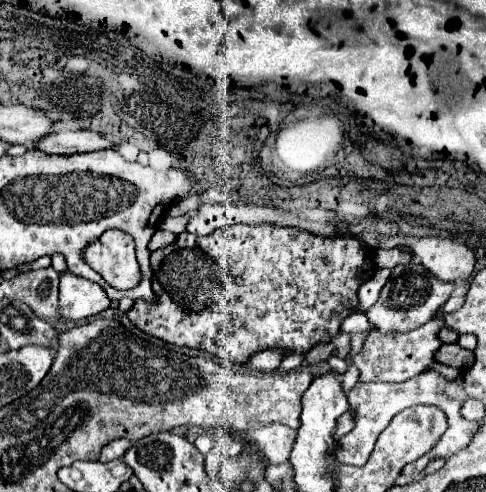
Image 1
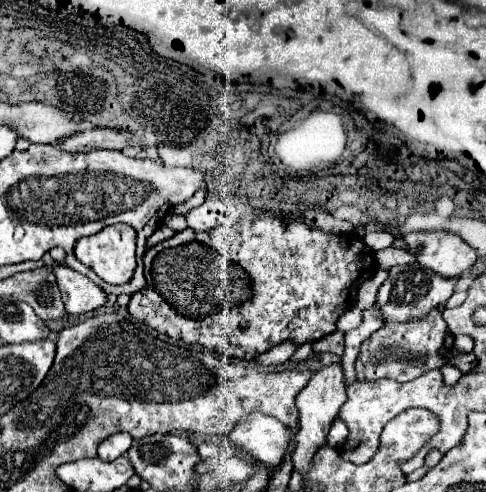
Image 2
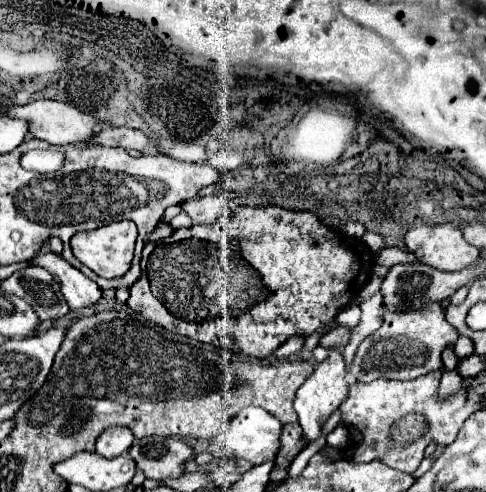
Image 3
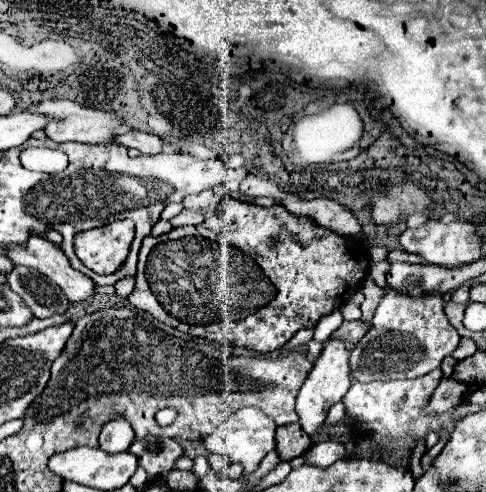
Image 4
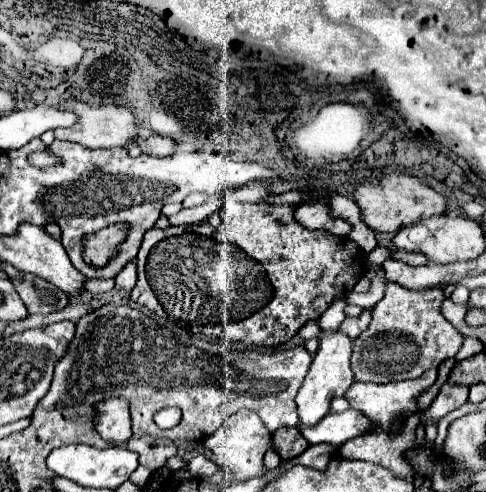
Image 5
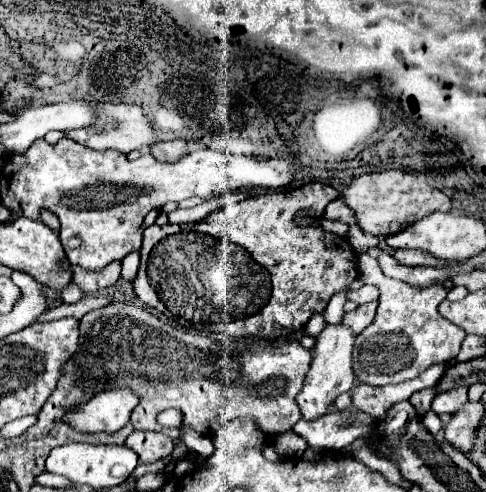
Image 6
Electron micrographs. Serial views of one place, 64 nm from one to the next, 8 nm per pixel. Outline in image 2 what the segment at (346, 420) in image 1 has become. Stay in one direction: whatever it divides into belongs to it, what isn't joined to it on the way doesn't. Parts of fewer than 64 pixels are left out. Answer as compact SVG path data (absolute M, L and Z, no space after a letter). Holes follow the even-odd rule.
M336 418L330 428L330 434L328 434L328 444L332 448L340 448L346 442L346 438L348 438L348 428L340 418Z

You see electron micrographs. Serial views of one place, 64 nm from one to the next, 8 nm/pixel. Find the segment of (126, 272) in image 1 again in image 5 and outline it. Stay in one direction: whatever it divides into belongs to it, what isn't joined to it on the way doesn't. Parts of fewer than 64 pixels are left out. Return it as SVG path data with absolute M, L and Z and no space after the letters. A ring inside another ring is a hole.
M112 226L100 230L96 236L88 236L84 260L88 260L92 266L104 266L104 262L114 256L118 242L124 240L124 228L126 226Z

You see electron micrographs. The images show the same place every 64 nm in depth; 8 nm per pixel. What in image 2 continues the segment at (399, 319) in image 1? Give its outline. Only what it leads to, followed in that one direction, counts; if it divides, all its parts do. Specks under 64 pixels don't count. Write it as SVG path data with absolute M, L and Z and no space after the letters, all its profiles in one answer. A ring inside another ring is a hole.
M418 262L394 266L388 272L386 282L378 290L376 304L380 304L384 320L404 322L404 320L410 320L410 318L420 318L420 316L426 316L430 312L430 308L444 306L446 300L454 294L456 282L458 282L458 278L444 278L444 276L420 266Z

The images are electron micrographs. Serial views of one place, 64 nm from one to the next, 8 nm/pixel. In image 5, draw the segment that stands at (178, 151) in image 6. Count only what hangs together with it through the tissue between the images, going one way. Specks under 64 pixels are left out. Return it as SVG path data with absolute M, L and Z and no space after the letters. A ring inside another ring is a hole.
M148 136L148 138L138 140L136 144L142 148L144 154L150 154L156 158L166 158L176 152L176 142L164 136Z

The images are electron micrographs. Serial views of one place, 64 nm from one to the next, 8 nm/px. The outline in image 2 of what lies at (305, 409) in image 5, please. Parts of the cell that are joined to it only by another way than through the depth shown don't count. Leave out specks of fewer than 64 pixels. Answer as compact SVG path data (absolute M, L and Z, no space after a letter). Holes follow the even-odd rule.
M340 364L322 366L318 372L314 372L314 376L296 396L300 424L298 424L298 432L296 432L296 450L292 452L292 460L294 460L294 468L302 476L312 466L312 456L326 444L326 434L328 434L334 418L338 416L338 410L344 404L344 400L346 400L346 382L344 382L344 372L342 372Z

